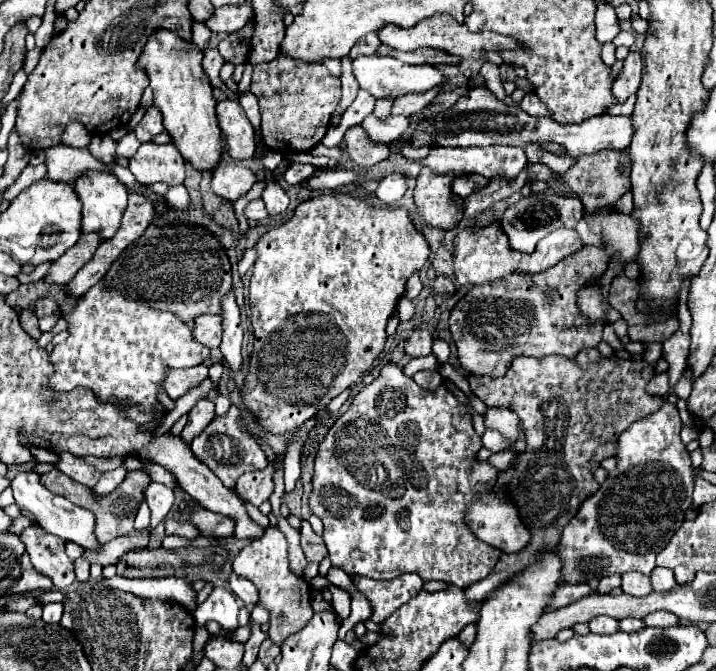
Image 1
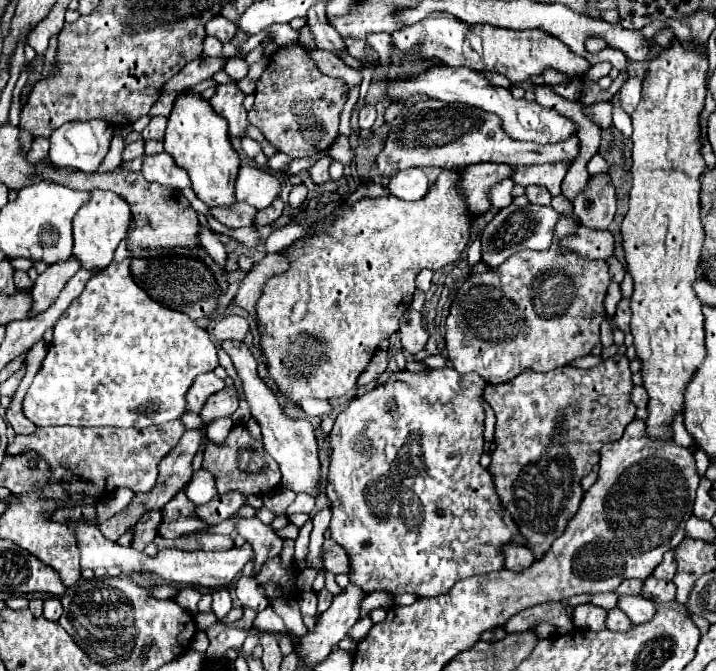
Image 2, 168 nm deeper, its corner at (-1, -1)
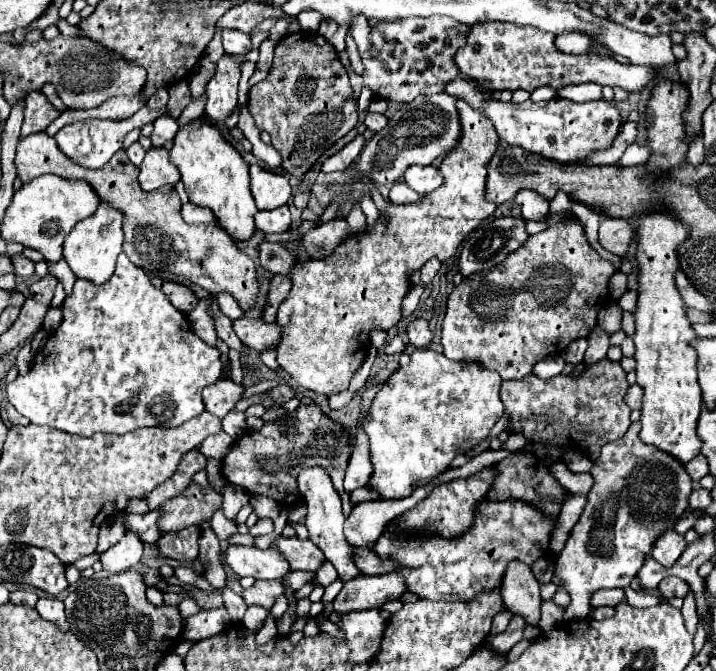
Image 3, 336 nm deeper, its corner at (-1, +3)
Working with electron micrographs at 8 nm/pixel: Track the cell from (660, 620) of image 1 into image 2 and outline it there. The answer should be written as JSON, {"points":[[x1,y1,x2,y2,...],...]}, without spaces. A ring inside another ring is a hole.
{"points":[[619,595,619,607,625,611,625,615,633,621,633,623,641,623,641,621,649,621,655,615,655,603,639,597,639,595]]}

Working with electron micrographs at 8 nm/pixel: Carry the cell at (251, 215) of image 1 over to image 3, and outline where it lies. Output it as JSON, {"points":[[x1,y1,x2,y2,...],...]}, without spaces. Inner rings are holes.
{"points":[[185,203,181,209,181,215,187,223,217,223,213,213,205,207,197,207,193,203]]}

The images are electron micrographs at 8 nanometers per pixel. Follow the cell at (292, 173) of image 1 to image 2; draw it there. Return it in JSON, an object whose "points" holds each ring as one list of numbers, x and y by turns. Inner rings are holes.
{"points":[[327,155,327,157,323,157,319,163,315,163,307,173,309,173,309,177,313,179,313,183,325,183,325,181,329,181,329,163,331,163,333,159]]}

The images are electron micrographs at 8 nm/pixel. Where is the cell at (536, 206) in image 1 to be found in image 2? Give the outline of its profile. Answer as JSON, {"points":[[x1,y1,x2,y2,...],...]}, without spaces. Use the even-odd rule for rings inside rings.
{"points":[[527,203,523,207,509,205,505,209,499,209,499,213,483,229,481,259,495,269,497,265,501,265,505,259,509,259,517,251,523,251,523,249,543,251,543,249,547,249,551,245,551,241,553,241,555,225,557,225,559,217,561,215,551,205,533,205,533,203]]}

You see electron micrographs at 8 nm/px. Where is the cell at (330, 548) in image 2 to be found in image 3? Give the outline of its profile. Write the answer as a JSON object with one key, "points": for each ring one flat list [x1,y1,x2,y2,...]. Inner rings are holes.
{"points":[[355,549,355,565,365,573,365,575,383,575,383,573,391,573,391,569,395,569,395,565,391,565,391,561,379,561,379,557,375,557,375,553,371,553,371,549]]}

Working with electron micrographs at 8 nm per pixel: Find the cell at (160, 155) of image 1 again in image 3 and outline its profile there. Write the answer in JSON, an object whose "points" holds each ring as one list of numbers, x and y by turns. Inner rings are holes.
{"points":[[151,147,139,165,139,185,143,191,155,191,163,185,175,185,181,179,179,169,169,161,165,147]]}

